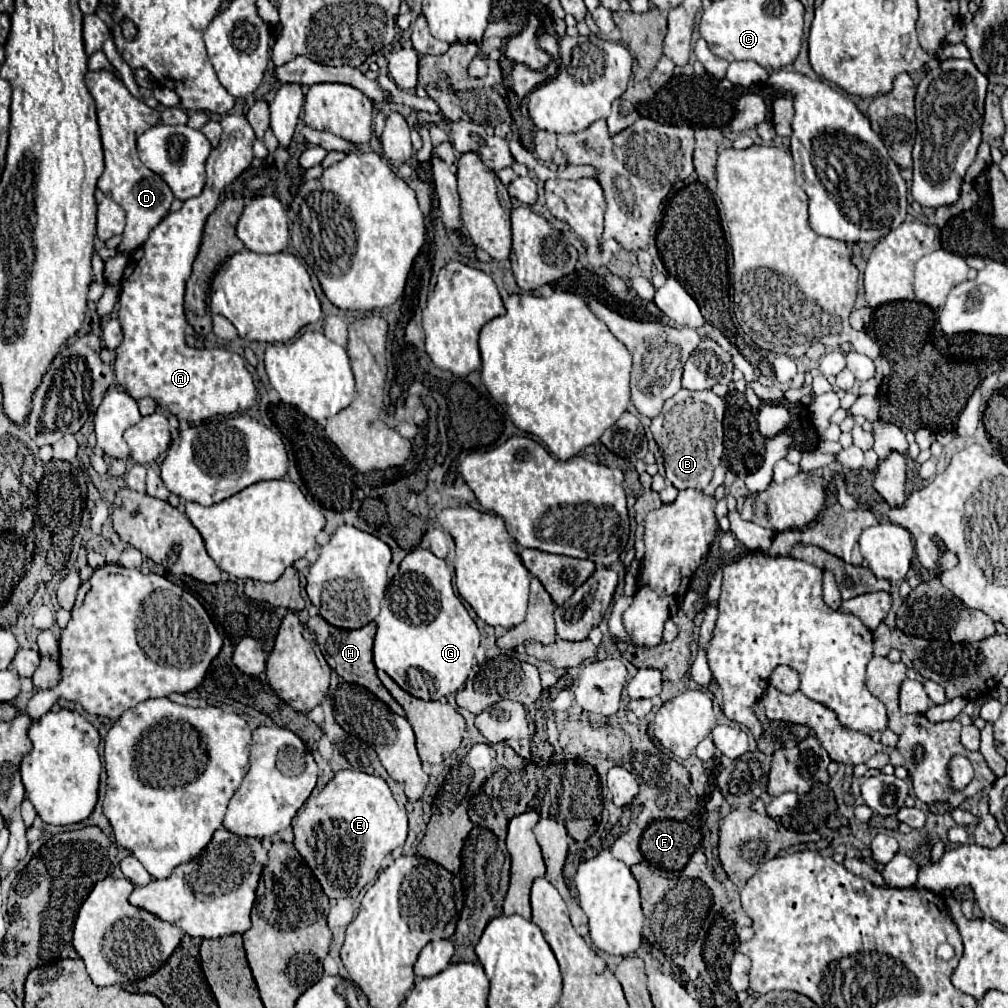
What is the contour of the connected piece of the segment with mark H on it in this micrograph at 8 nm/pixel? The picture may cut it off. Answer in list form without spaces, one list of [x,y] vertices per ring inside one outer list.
[[[315,616],[307,622],[307,626],[315,632],[317,636],[317,644],[319,644],[319,650],[323,652],[327,664],[341,676],[345,678],[347,682],[351,684],[359,684],[367,690],[371,690],[379,700],[383,700],[395,714],[403,716],[403,708],[391,698],[391,694],[385,690],[385,686],[381,684],[381,680],[377,678],[377,670],[375,670],[375,664],[373,664],[373,636],[375,636],[375,622],[369,622],[367,626],[359,628],[359,630],[339,630],[335,626],[331,626],[329,622],[325,622],[321,616]]]

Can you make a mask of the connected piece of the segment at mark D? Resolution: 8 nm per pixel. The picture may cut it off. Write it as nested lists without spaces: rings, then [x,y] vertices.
[[[111,70],[87,72],[85,84],[97,104],[97,116],[105,152],[105,172],[101,174],[97,188],[107,196],[111,196],[127,212],[127,226],[119,248],[125,254],[129,254],[147,240],[149,232],[167,216],[169,206],[173,202],[173,192],[169,190],[169,186],[163,182],[161,176],[143,166],[135,148],[135,140],[139,138],[139,134],[143,134],[145,130],[149,130],[159,122],[159,112],[137,100],[125,88],[123,80],[117,78]]]

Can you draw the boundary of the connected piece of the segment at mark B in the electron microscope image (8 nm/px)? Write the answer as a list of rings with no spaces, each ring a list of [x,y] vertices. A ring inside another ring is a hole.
[[[681,388],[671,400],[665,402],[661,414],[653,418],[651,432],[665,460],[667,480],[677,490],[703,490],[709,484],[713,468],[723,456],[723,414],[725,402],[711,390],[691,392]]]

